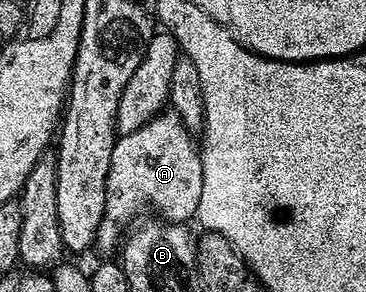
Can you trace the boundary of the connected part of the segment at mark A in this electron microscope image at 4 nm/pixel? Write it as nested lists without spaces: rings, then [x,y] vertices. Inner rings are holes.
[[[172,110],[162,111],[160,116],[148,120],[142,128],[135,130],[132,136],[118,135],[117,145],[111,150],[107,207],[101,218],[99,244],[105,248],[116,249],[126,231],[125,224],[132,225],[133,216],[139,215],[144,208],[157,208],[158,214],[161,215],[158,217],[180,225],[186,223],[188,216],[189,219],[196,217],[197,199],[203,194],[203,162],[199,158],[198,143],[194,143],[192,139],[194,140],[194,137],[189,129]]]

